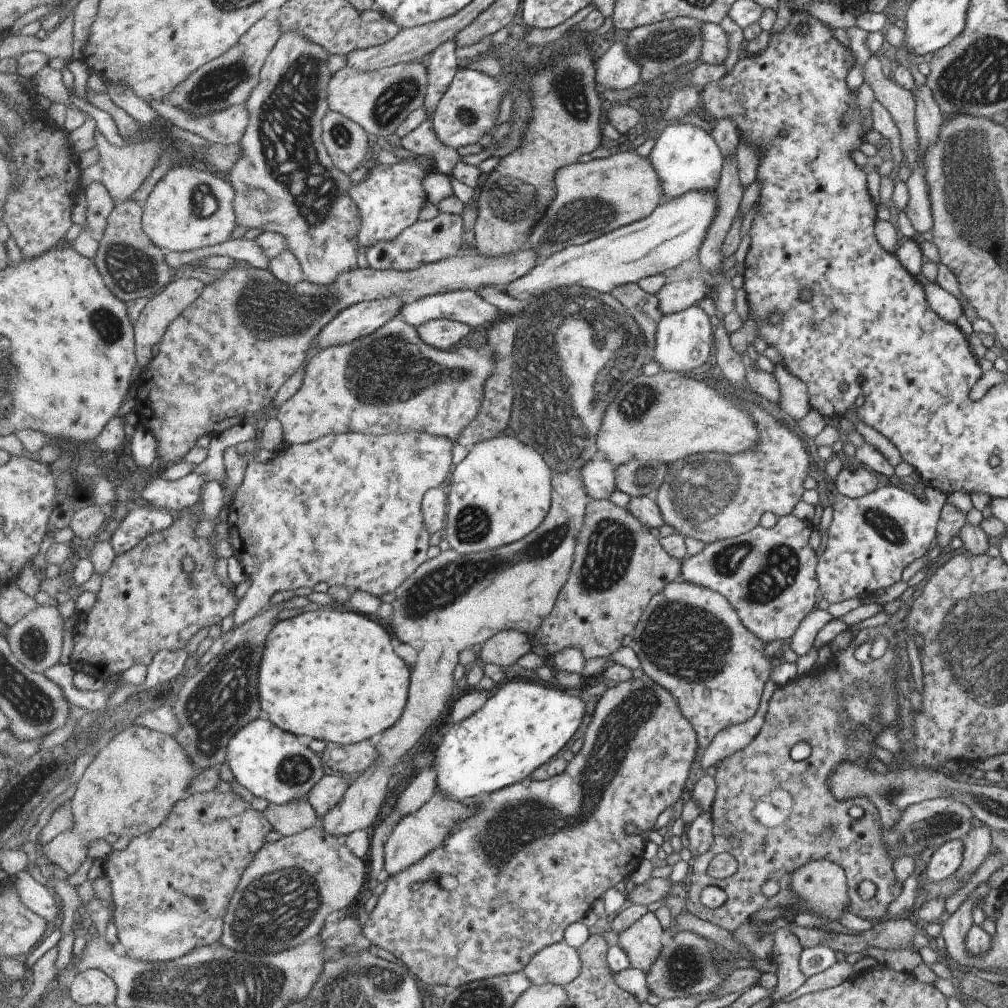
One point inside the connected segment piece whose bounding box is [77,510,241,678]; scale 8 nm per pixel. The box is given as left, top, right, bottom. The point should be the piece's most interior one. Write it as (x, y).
(147, 604)

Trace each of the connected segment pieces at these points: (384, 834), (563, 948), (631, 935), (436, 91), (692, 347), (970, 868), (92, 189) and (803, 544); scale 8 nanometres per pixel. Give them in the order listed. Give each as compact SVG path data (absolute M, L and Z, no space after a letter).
M434 764L416 774L399 796L381 824L373 830L370 848L370 874L373 883L387 881L391 876L385 869L385 845L394 828L407 816L423 808L438 792L437 773Z
M567 942L552 944L540 950L522 970L533 985L570 983L580 969L578 952Z
M649 911L617 935L617 946L628 958L629 967L638 968L644 974L666 937L654 913Z
M451 39L431 54L427 60L429 87L425 106L431 112L436 112L442 96L449 90L455 75L460 69L461 60L457 56L457 49L455 48L455 40Z
M691 305L683 310L660 316L654 332L650 358L659 364L661 371L690 376L693 368L705 367L711 362L709 352L713 351L712 340L709 317L696 305Z
M987 825L969 827L961 838L962 861L959 868L954 872L958 881L968 878L974 873L977 867L985 860L990 852L992 840L990 828Z
M91 183L86 185L84 189L87 202L85 224L98 238L106 229L108 218L116 204L104 183Z
M791 514L777 518L771 528L759 524L731 539L705 544L701 552L687 556L678 580L717 591L734 608L741 624L764 644L793 636L805 615L815 607L818 595L816 556L808 538L811 525Z

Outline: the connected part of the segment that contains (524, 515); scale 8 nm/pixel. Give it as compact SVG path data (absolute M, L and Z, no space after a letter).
M499 435L480 442L454 467L449 480L446 538L463 555L495 550L531 535L552 507L549 464L516 436Z

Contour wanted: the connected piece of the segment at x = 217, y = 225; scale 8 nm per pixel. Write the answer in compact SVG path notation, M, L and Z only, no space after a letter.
M208 166L173 167L155 183L142 202L144 231L165 252L189 252L224 243L235 230L235 196L228 178Z

